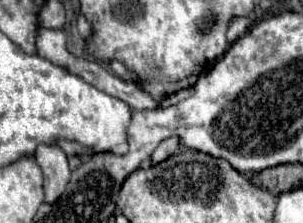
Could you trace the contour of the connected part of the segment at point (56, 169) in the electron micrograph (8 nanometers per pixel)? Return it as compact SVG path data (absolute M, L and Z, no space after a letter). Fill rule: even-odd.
M39 145L35 149L35 161L43 171L45 177L45 201L53 203L65 189L69 181L69 165L67 165L67 155L61 147L57 145Z

